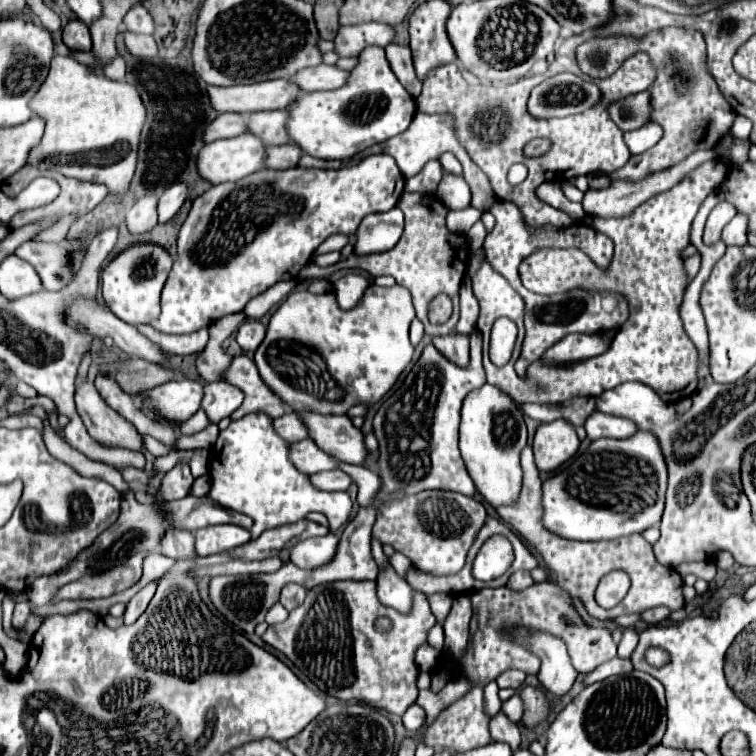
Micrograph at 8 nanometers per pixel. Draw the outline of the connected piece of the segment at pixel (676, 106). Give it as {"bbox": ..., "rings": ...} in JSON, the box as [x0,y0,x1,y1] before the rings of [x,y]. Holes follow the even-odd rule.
{"bbox":[578,27,736,179],"rings":[[[666,27],[660,31],[648,33],[644,39],[630,39],[630,37],[596,37],[578,47],[578,65],[580,69],[596,79],[604,79],[614,73],[618,65],[636,51],[646,51],[650,59],[658,67],[658,77],[654,85],[648,89],[654,97],[654,111],[652,121],[664,127],[662,139],[642,155],[632,155],[630,161],[614,173],[612,179],[642,179],[648,173],[666,169],[676,161],[684,159],[690,151],[696,149],[710,149],[704,145],[716,145],[718,139],[732,127],[736,113],[730,109],[726,99],[722,97],[716,81],[706,73],[704,57],[706,45],[702,33],[694,29],[680,29],[680,27]],[[592,57],[600,57],[602,63],[594,63]]]}

